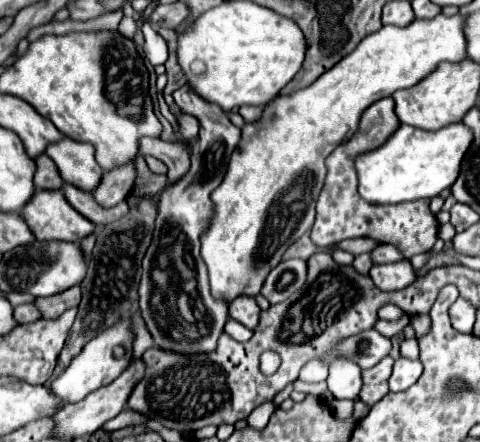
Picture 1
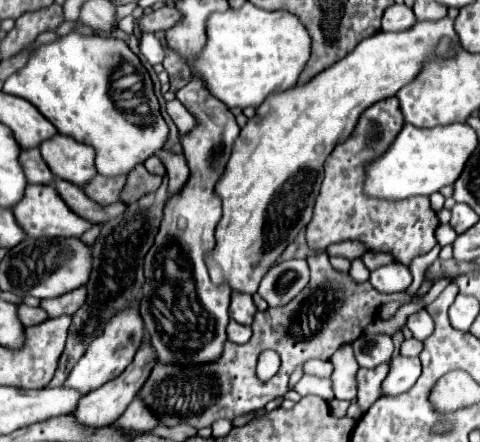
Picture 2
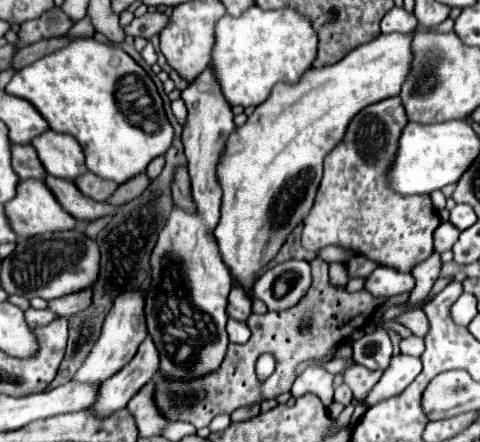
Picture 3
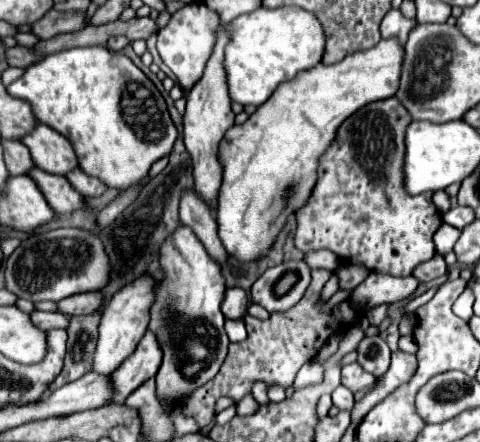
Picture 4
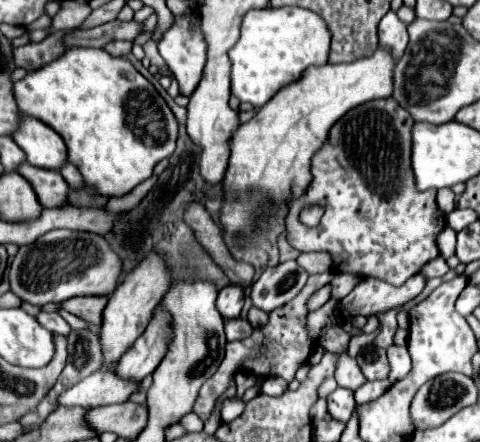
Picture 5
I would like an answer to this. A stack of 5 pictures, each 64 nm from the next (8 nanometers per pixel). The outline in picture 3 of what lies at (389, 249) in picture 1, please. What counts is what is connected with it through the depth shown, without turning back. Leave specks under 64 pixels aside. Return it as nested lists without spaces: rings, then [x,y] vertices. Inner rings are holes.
[[[354,256],[354,258],[350,258],[350,260],[346,262],[346,266],[348,266],[350,278],[352,278],[352,276],[364,276],[364,278],[368,278],[370,272],[372,272],[374,268],[378,268],[378,264],[376,264],[374,260],[368,260],[366,256]]]

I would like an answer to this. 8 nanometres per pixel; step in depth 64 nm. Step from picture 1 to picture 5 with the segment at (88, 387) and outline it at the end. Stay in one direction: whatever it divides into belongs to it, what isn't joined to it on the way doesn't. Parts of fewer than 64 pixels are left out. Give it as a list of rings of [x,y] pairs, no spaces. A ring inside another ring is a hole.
[[[152,256],[152,260],[146,260],[144,264],[140,264],[140,268],[136,268],[136,272],[132,272],[132,276],[128,276],[128,280],[124,280],[124,284],[120,284],[112,292],[108,306],[104,308],[104,318],[100,326],[104,370],[112,370],[116,362],[122,358],[122,354],[128,352],[128,348],[136,342],[136,338],[142,336],[142,332],[146,330],[148,322],[154,316],[154,308],[160,302],[160,296],[164,294],[164,288],[168,288],[168,280],[172,278],[168,276],[166,266],[158,256]]]

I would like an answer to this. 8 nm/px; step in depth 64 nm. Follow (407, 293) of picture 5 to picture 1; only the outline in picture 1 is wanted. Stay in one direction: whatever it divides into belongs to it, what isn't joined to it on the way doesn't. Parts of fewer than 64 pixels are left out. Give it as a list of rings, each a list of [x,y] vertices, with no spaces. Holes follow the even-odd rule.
[[[410,260],[392,262],[392,264],[374,264],[370,270],[370,276],[374,284],[384,292],[406,288],[408,284],[412,284],[412,280],[416,280]]]

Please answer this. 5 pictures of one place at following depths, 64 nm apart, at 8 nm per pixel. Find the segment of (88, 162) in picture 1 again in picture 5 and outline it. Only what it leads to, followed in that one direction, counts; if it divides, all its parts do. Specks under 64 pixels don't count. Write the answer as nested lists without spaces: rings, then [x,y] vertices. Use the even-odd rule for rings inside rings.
[[[22,114],[20,132],[16,132],[16,138],[12,140],[24,148],[28,164],[46,170],[60,170],[68,164],[68,148],[62,136],[32,116]]]

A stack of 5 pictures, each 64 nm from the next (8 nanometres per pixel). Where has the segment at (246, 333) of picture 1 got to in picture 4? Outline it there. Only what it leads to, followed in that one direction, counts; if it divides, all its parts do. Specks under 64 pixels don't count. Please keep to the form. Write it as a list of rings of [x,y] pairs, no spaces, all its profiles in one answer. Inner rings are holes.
[[[226,320],[226,332],[228,332],[230,342],[242,342],[248,336],[244,320]]]

